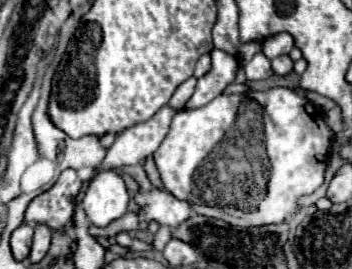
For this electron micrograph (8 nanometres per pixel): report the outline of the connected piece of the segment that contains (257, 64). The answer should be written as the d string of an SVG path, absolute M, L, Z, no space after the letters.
M257 52L253 60L245 64L245 76L247 80L267 80L269 76L273 76L269 58L265 58L263 52Z

